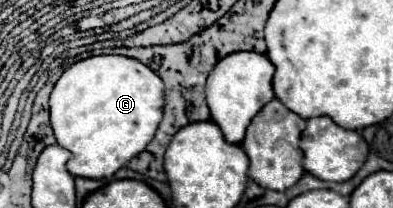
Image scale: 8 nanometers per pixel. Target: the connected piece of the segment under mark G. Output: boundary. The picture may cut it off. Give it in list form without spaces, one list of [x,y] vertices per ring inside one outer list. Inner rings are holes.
[[[91,56],[75,62],[61,74],[49,98],[51,128],[57,138],[57,144],[73,154],[73,158],[67,162],[69,172],[73,176],[91,180],[113,176],[131,158],[141,154],[153,140],[155,130],[163,118],[163,106],[163,82],[143,62],[125,56]]]

